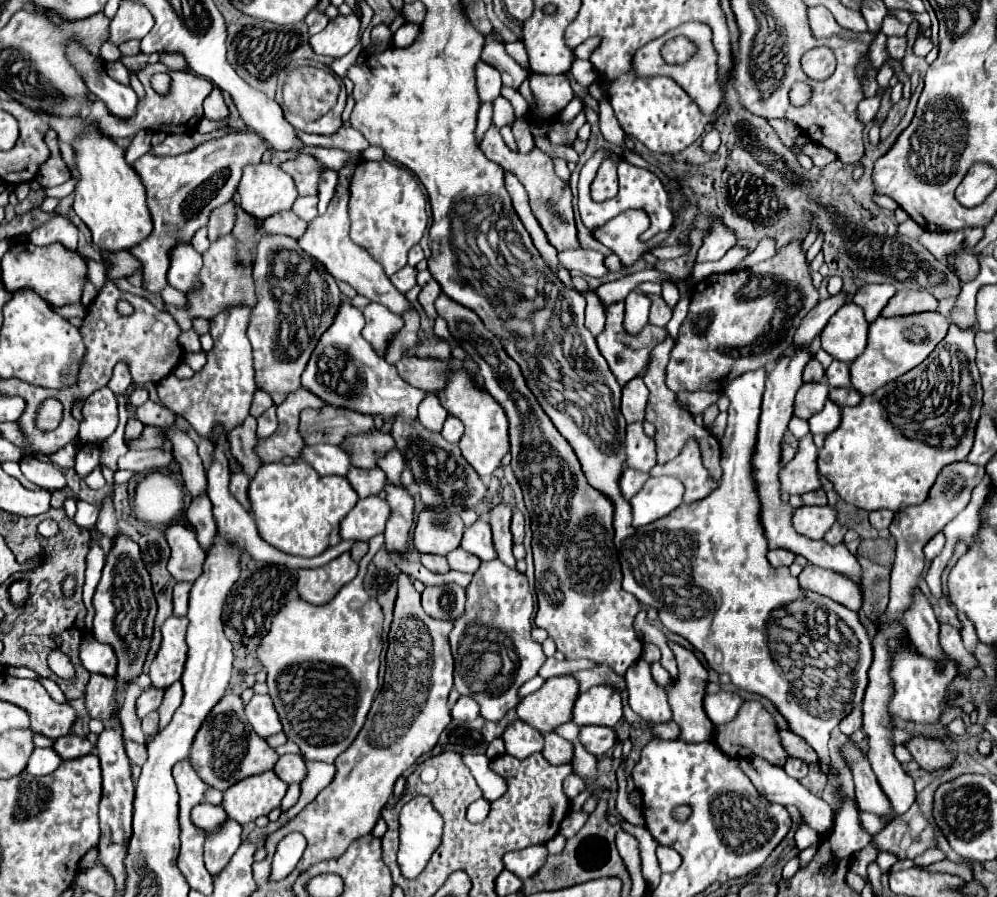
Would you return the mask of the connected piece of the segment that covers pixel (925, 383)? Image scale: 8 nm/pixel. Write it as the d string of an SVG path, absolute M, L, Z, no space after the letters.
M951 325L947 337L941 343L947 343L947 397L937 391L937 385L929 379L929 365L937 363L939 351L935 349L929 359L925 359L921 365L911 369L909 373L901 375L899 379L883 385L873 395L867 395L861 399L855 407L843 407L841 409L841 423L839 427L825 437L825 445L819 451L817 467L819 475L827 477L837 495L859 509L865 511L877 511L877 509L891 509L901 511L909 505L919 505L927 499L929 487L935 483L937 473L941 467L961 461L969 455L973 447L973 431L977 425L977 419L981 415L981 379L975 365L975 329L973 327L957 327Z

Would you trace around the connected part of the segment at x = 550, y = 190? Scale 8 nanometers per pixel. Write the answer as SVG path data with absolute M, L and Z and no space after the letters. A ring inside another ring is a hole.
M495 125L489 127L489 131L483 137L481 143L481 151L485 153L487 159L495 161L497 165L501 165L505 171L511 171L517 175L517 179L523 183L527 195L529 195L529 205L533 215L537 217L539 225L543 227L549 243L557 249L557 251L565 251L565 249L573 249L579 247L579 239L577 239L577 229L575 229L575 219L573 219L573 207L571 207L571 187L569 183L565 183L563 179L559 179L553 171L551 159L537 147L533 147L529 153L519 153L519 151L511 151L503 137L499 135L499 129Z

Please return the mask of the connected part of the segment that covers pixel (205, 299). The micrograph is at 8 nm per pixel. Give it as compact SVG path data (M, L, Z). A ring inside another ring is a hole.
M225 235L223 239L219 239L217 243L213 243L209 247L209 251L203 255L203 269L201 269L201 289L195 295L187 297L187 309L179 309L173 305L167 305L167 311L173 315L173 319L177 321L177 325L181 327L181 331L191 329L191 319L193 317L205 317L211 319L213 315L217 315L217 311L225 309L225 307L233 307L233 305L255 305L255 287L253 287L253 277L251 277L251 267L239 267L239 263L235 261L235 243L231 235Z

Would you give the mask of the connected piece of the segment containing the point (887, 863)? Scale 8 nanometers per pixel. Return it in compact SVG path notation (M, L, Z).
M880 852L877 856L876 863L880 867L882 873L887 873L893 864L898 861L898 858L891 854Z

